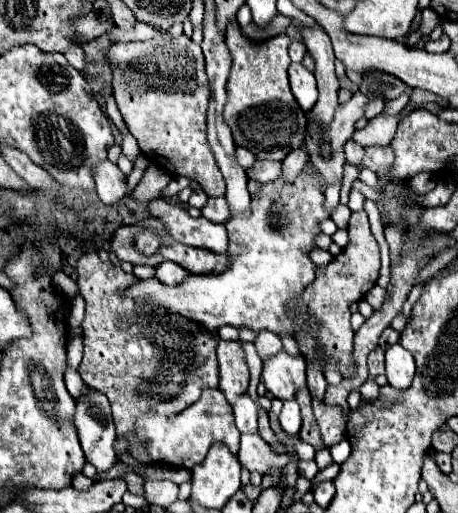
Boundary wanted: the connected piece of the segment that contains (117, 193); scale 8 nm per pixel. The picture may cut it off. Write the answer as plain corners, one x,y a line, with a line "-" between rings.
108,159
94,169
94,181
98,197
106,205
118,203
126,195
126,175

